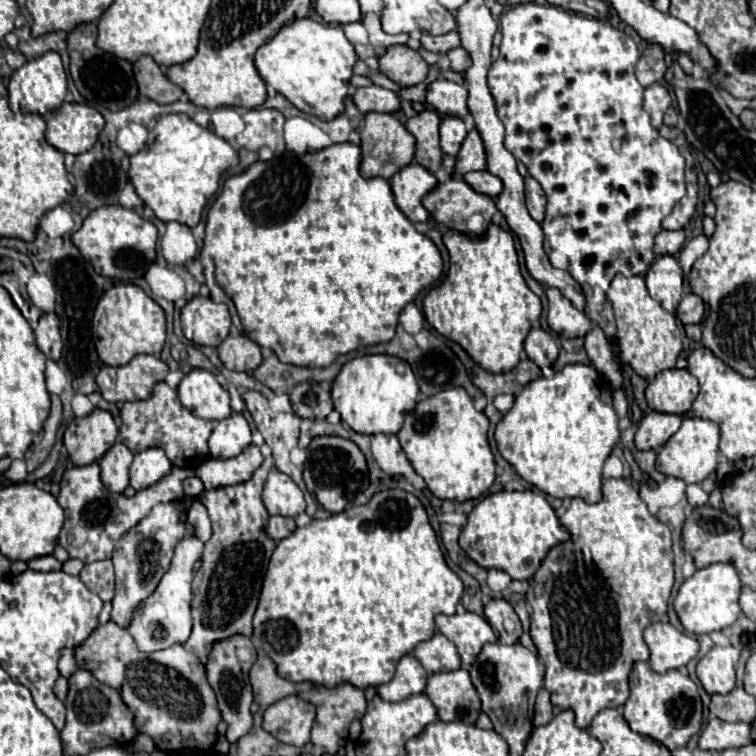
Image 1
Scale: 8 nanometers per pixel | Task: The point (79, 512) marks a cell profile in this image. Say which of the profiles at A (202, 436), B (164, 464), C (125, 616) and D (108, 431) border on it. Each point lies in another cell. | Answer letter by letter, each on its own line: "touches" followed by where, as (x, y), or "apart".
A: touches (184, 467)
B: touches (156, 481)
C: touches (135, 525)
D: touches (83, 465)

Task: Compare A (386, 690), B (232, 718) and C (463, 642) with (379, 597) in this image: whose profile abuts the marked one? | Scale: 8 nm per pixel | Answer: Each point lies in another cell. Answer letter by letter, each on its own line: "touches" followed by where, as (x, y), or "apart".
A: touches (395, 670)
B: touches (255, 644)
C: touches (441, 613)

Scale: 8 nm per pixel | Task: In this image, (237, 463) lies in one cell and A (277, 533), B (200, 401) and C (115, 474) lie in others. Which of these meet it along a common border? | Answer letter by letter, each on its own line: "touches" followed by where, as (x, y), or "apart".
A: apart
B: apart
C: apart

